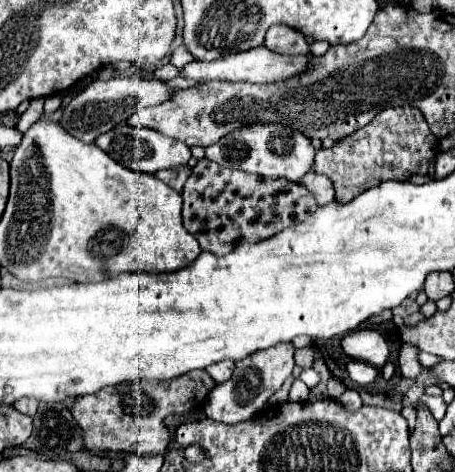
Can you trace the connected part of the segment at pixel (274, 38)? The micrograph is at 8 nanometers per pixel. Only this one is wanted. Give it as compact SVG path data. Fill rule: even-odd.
M283 24L269 26L263 46L267 46L269 50L273 50L277 54L291 54L291 56L309 54L309 46L307 46L307 40L303 38L303 34L299 34L297 30L289 28L289 26L283 26Z

